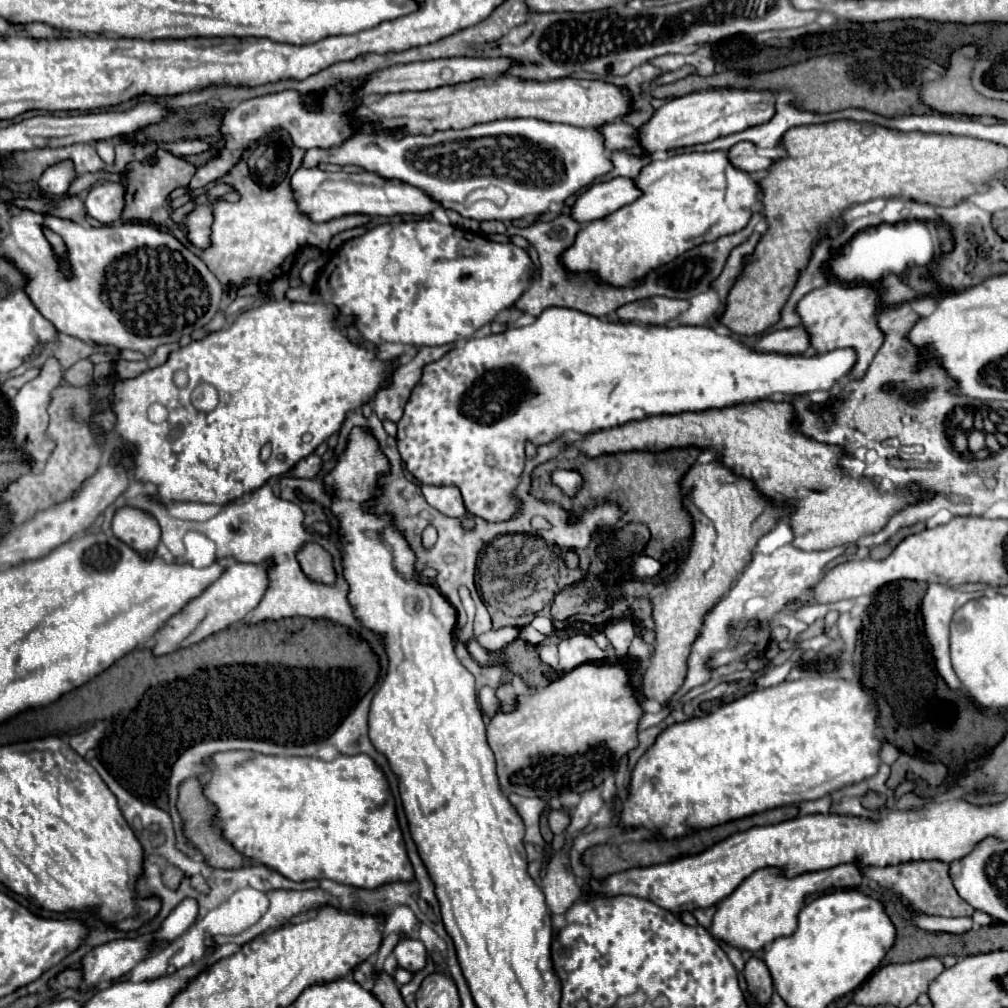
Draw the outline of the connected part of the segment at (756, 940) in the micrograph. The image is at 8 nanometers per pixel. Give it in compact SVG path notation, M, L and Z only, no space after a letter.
M841 863L821 871L807 871L795 877L787 877L779 867L763 867L749 875L729 897L719 903L715 913L711 935L723 939L739 949L757 951L775 941L777 937L791 935L797 925L799 909L811 895L825 893L829 889L853 889L861 883L861 869L855 863Z

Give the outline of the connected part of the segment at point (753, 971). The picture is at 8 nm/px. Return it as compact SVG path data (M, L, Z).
M751 957L745 965L743 975L747 979L749 991L755 995L755 1001L759 1001L761 1005L767 1005L767 1001L773 995L773 979L765 961L759 957Z

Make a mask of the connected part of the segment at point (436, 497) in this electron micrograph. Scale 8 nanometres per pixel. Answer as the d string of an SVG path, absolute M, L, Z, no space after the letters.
M423 485L423 495L427 499L427 503L435 509L439 509L443 515L447 517L461 517L465 515L465 505L461 499L461 493L457 487L431 487L431 485Z

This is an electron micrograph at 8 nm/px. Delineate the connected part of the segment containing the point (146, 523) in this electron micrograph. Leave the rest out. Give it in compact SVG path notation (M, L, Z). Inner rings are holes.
M135 507L117 509L113 517L113 533L143 555L153 555L161 539L157 519Z

